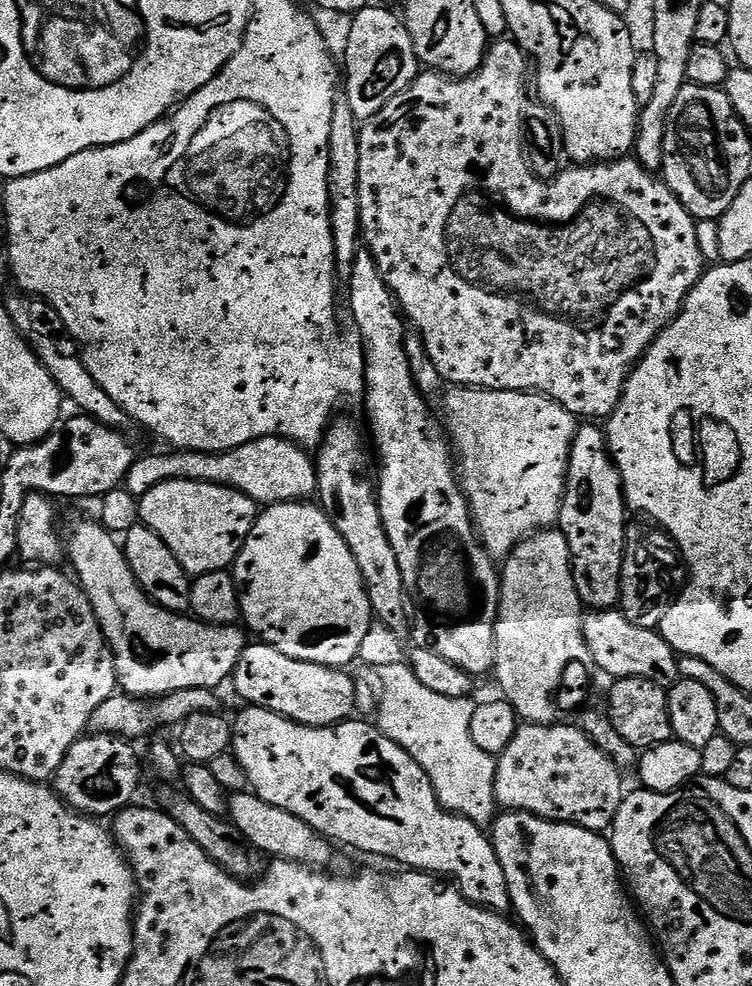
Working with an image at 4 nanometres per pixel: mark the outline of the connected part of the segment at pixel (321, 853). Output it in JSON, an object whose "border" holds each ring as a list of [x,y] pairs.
{"border":[[[251,791],[237,792],[229,795],[226,800],[226,812],[232,825],[252,844],[264,853],[265,857],[278,860],[293,860],[295,864],[307,864],[309,866],[328,866],[332,860],[333,845],[324,836],[320,836],[313,828],[306,826],[302,818],[294,818],[286,810],[278,806],[270,806],[261,796]]]}

